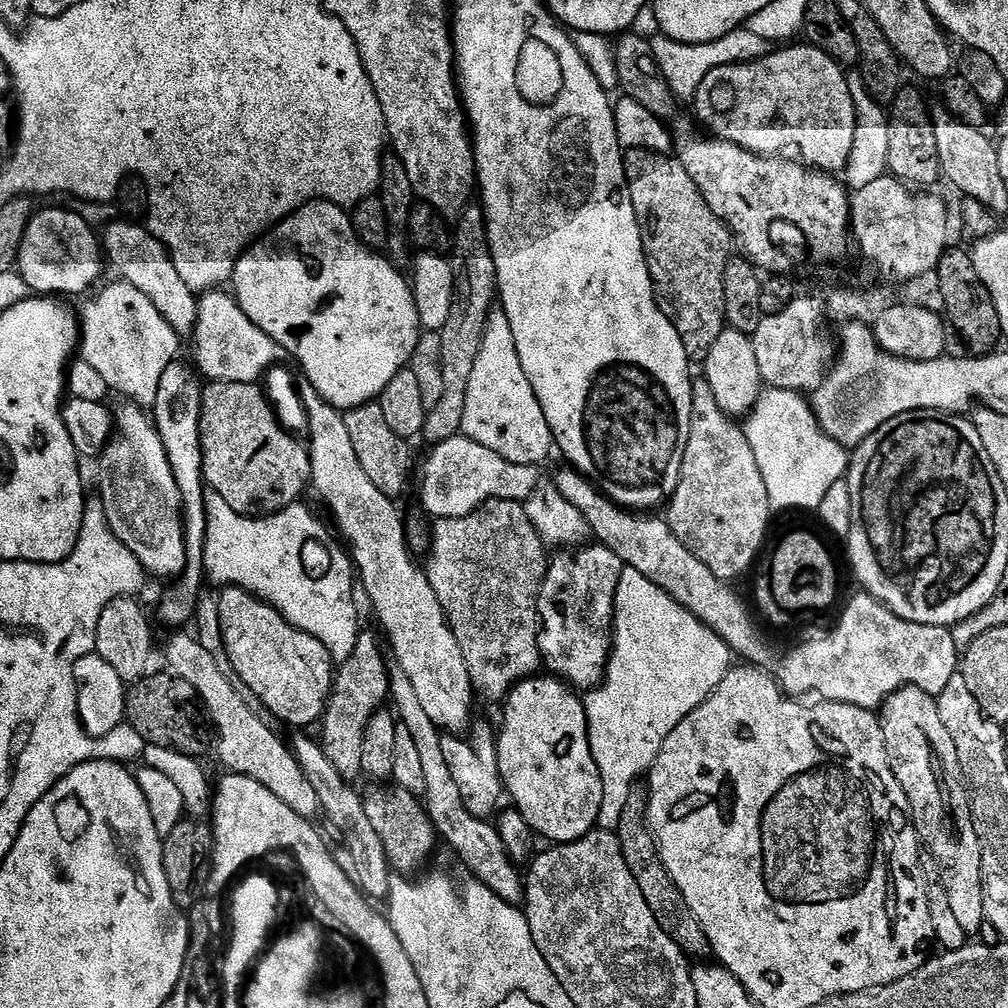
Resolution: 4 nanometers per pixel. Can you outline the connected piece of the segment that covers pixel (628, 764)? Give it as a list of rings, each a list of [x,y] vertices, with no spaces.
[[[624,568],[622,570],[622,578],[618,578],[618,590],[614,594],[614,618],[612,619],[612,650],[608,654],[608,666],[604,670],[603,687],[617,688],[620,692],[632,696],[632,708],[619,708],[620,696],[616,692],[604,692],[605,690],[592,690],[587,693],[584,700],[584,709],[586,710],[586,718],[588,719],[588,737],[590,738],[590,750],[594,754],[594,762],[598,766],[598,774],[602,778],[602,786],[604,787],[604,810],[602,813],[602,824],[605,829],[616,830],[620,827],[620,819],[622,818],[622,810],[625,809],[626,800],[628,799],[632,788],[637,787],[640,775],[647,773],[652,767],[652,763],[656,760],[656,755],[660,752],[660,745],[666,742],[666,738],[670,738],[670,734],[674,730],[674,726],[678,726],[678,722],[682,722],[682,718],[686,718],[690,713],[702,706],[705,698],[711,696],[713,690],[722,682],[722,678],[726,678],[726,674],[730,671],[734,664],[734,653],[728,644],[718,634],[714,634],[714,630],[710,630],[704,625],[694,614],[690,614],[690,610],[683,608],[678,602],[674,602],[674,598],[670,598],[670,594],[666,594],[666,590],[662,590],[658,586],[654,586],[654,582],[650,582],[650,578],[642,578],[642,574],[638,574],[638,570],[633,568]]]

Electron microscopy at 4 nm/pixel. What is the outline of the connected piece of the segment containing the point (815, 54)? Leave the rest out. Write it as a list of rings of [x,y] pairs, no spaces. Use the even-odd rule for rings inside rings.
[[[800,42],[797,48],[790,47],[794,46],[781,47],[781,52],[769,51],[760,60],[709,67],[696,88],[695,119],[704,123],[715,139],[729,140],[760,156],[799,158],[820,172],[843,173],[848,167],[856,129],[856,103],[850,94],[848,76],[841,65],[811,44]]]

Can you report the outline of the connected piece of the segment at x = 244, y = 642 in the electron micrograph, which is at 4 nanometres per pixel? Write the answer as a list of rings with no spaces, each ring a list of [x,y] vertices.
[[[225,587],[216,604],[220,640],[236,671],[235,679],[249,688],[284,724],[300,728],[321,719],[332,692],[334,661],[318,638],[300,632],[277,608],[245,588]]]

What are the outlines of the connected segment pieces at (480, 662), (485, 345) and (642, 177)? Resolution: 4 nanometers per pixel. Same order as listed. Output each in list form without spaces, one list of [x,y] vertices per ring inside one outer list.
[[[487,501],[465,517],[437,519],[431,529],[430,551],[426,556],[428,581],[434,586],[434,594],[438,594],[454,638],[458,638],[473,689],[488,700],[503,701],[515,684],[541,671],[540,583],[550,559],[544,551],[546,545],[521,501]]]
[[[503,310],[490,313],[488,324],[484,327],[484,341],[478,350],[478,358],[474,361],[474,370],[470,373],[470,386],[466,386],[462,432],[509,462],[541,462],[554,452],[552,431],[546,422],[546,414],[542,414],[542,406],[534,394],[534,386],[530,386],[530,378],[526,378],[526,370],[522,370],[522,358],[518,358],[518,346],[514,346],[514,334]]]
[[[630,148],[624,152],[624,172],[628,175],[628,189],[632,205],[636,211],[636,220],[640,223],[640,233],[644,243],[644,257],[650,270],[652,286],[656,289],[656,301],[670,318],[686,354],[693,361],[703,361],[710,346],[726,330],[726,296],[723,294],[723,271],[730,257],[728,225],[723,224],[710,210],[706,198],[694,186],[694,178],[686,174],[686,166],[675,155],[667,152],[651,152],[641,148]]]

